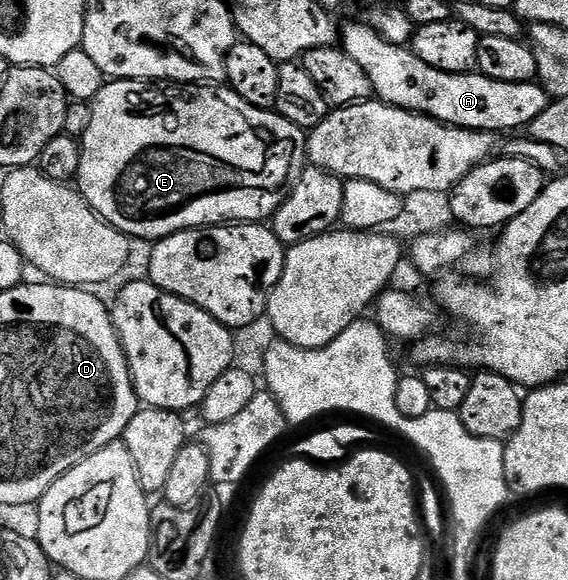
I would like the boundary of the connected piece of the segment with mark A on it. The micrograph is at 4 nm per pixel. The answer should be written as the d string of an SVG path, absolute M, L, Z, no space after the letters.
M366 22L347 24L344 28L342 25L341 47L357 66L361 66L361 70L365 70L365 74L369 74L375 96L382 103L432 116L434 120L455 128L502 134L506 128L519 128L522 124L523 127L529 126L549 103L547 91L537 82L497 82L482 74L437 70L429 66L429 62L421 62L410 47L393 46L381 38L381 34L374 32Z

